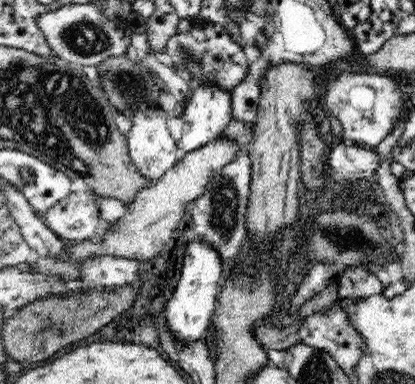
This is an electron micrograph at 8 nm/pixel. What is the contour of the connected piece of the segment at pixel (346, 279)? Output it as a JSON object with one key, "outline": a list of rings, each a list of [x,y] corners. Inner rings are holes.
{"outline":[[[355,266],[347,268],[335,280],[338,284],[338,297],[371,297],[378,293],[383,293],[384,287],[375,274],[371,274],[365,266]]]}

